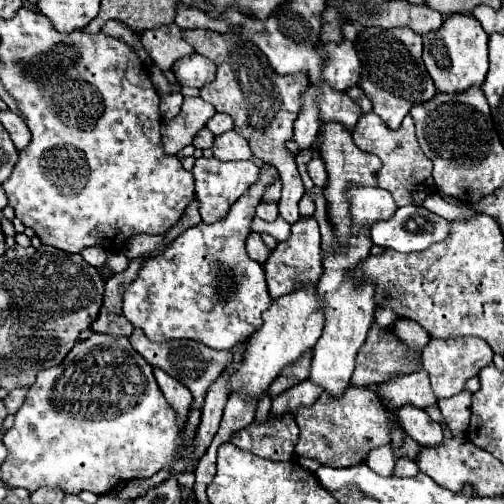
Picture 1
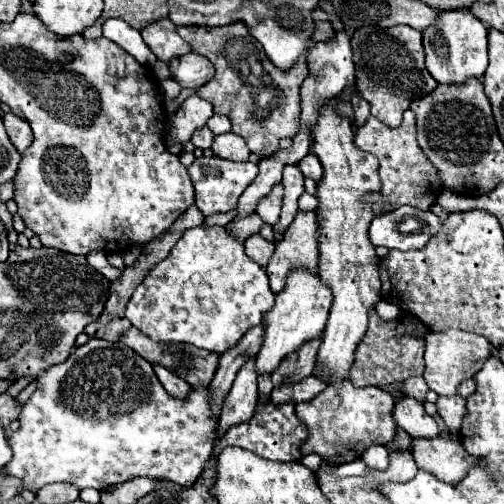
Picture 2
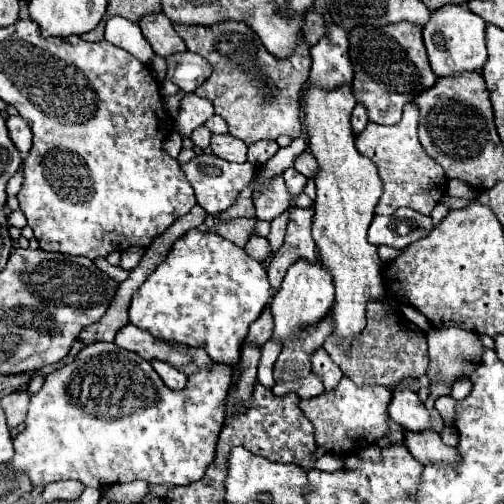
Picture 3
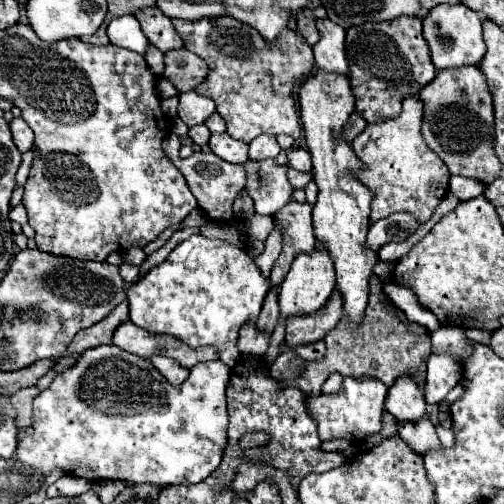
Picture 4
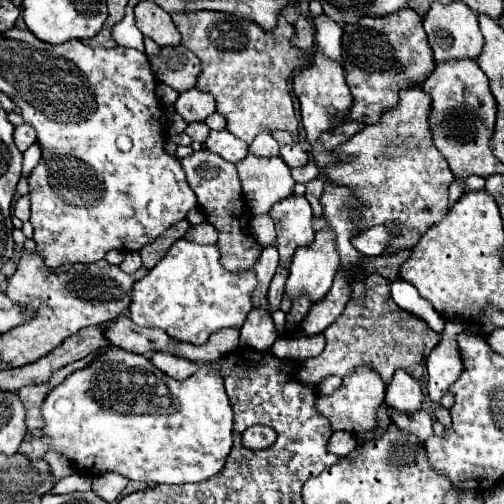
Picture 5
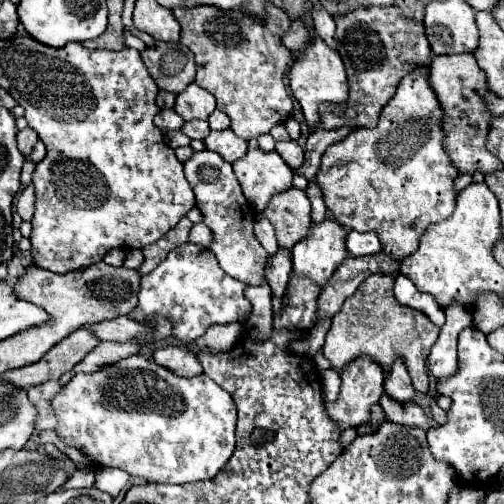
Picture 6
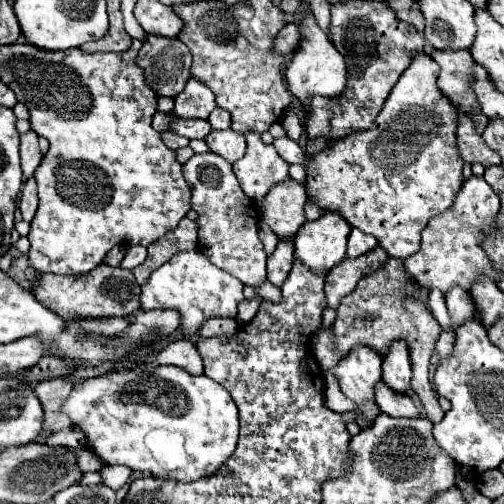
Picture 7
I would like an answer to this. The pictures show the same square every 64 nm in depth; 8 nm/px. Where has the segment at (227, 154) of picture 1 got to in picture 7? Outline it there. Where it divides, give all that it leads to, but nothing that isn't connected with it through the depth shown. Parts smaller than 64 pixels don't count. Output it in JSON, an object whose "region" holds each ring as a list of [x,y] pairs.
{"region":[[[230,128],[228,130],[212,130],[204,140],[212,152],[220,154],[230,164],[240,160],[246,152],[246,138],[242,134],[236,134]]]}

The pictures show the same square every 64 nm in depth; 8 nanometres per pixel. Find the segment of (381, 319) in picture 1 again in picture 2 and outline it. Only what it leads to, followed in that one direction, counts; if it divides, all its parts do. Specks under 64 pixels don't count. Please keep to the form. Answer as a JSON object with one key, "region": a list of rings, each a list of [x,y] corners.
{"region":[[[384,300],[378,302],[375,306],[375,309],[380,318],[385,321],[398,318],[402,312],[402,310],[400,310],[396,304],[392,304],[391,302],[386,302]]]}

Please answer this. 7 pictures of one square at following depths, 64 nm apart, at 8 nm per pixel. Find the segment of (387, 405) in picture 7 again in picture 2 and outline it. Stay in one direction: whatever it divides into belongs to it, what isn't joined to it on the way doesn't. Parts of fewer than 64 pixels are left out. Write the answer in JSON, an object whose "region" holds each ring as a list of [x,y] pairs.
{"region":[[[460,438],[412,440],[412,456],[420,470],[430,472],[446,484],[458,484],[482,460],[468,454]]]}

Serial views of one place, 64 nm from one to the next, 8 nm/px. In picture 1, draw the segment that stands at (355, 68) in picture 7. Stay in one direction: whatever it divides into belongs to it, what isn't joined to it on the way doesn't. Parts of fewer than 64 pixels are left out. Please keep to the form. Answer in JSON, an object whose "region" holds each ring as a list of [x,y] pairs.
{"region":[[[368,28],[356,40],[358,56],[362,62],[360,88],[364,88],[366,96],[374,104],[374,112],[392,128],[398,130],[404,116],[412,110],[412,106],[428,102],[436,96],[436,88],[432,78],[428,76],[422,64],[422,38],[408,28]]]}

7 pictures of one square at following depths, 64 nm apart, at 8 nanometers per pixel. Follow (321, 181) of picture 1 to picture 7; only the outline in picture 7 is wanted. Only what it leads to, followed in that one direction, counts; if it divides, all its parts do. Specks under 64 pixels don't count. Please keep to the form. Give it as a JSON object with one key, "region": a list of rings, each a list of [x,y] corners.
{"region":[[[276,138],[274,148],[288,164],[304,164],[306,162],[304,150],[298,146],[298,142],[294,142],[290,138]]]}

